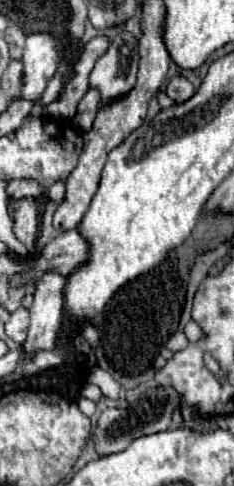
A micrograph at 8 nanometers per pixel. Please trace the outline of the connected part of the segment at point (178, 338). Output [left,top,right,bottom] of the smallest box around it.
[167,332,189,352]

